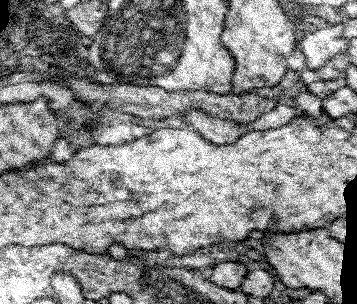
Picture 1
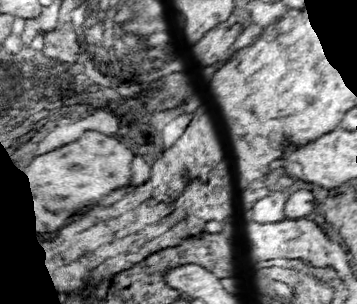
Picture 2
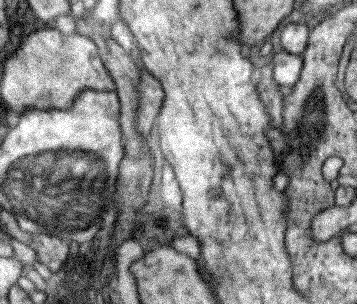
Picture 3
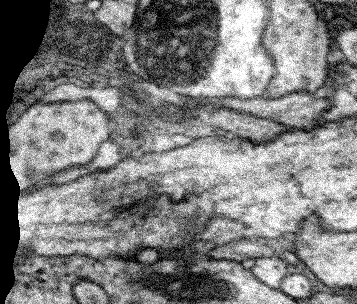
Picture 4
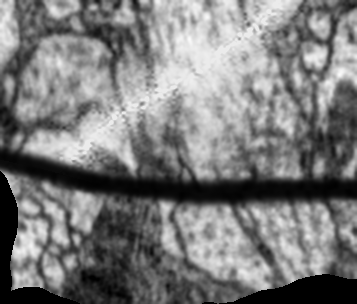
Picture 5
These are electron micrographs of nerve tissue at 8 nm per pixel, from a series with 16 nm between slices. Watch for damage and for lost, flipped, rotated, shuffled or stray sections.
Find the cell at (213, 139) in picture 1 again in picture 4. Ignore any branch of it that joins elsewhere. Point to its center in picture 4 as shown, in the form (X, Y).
(258, 131)

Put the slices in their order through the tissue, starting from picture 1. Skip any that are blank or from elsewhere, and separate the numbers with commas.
1, 3, 2, 5, 4

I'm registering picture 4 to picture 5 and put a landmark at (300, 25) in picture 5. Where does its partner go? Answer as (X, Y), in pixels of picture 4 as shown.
(299, 267)

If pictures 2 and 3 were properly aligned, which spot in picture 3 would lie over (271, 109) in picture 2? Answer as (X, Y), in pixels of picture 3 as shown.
(192, 38)

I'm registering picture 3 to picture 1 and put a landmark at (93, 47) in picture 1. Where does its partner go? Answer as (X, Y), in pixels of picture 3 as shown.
(78, 239)

